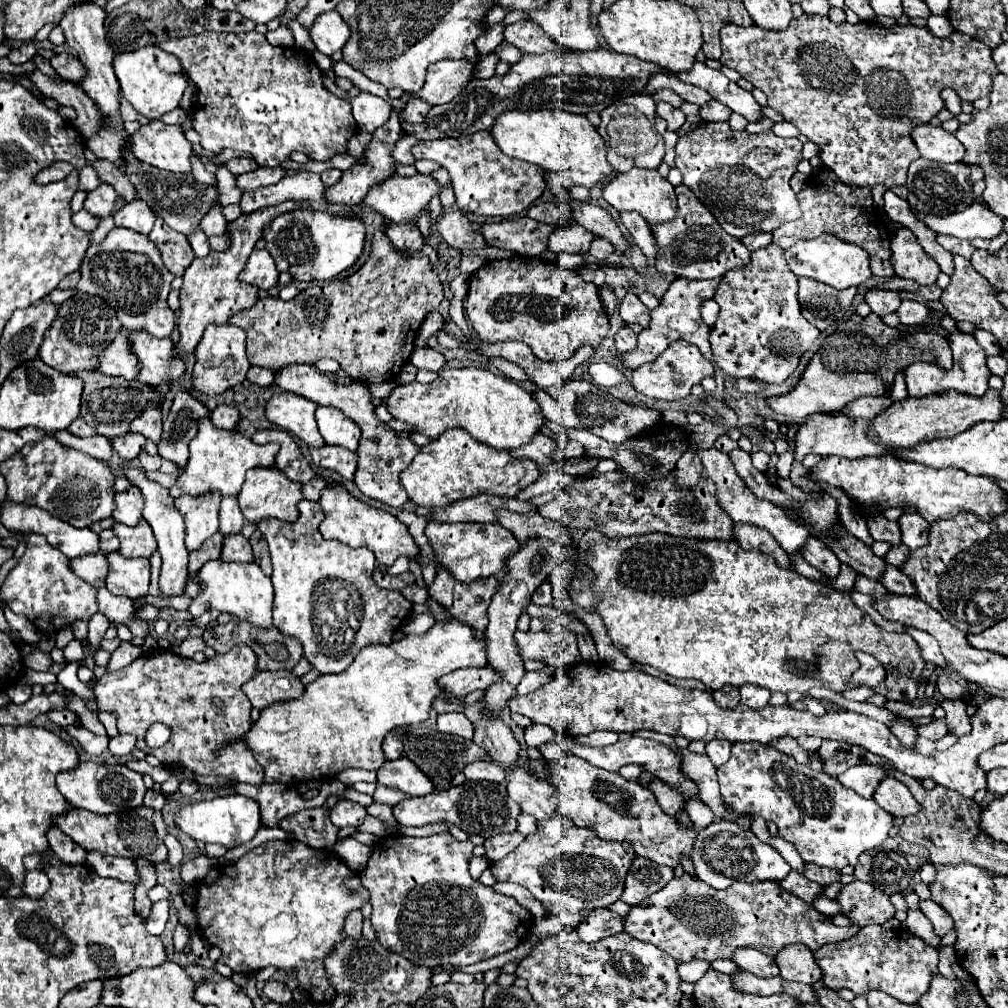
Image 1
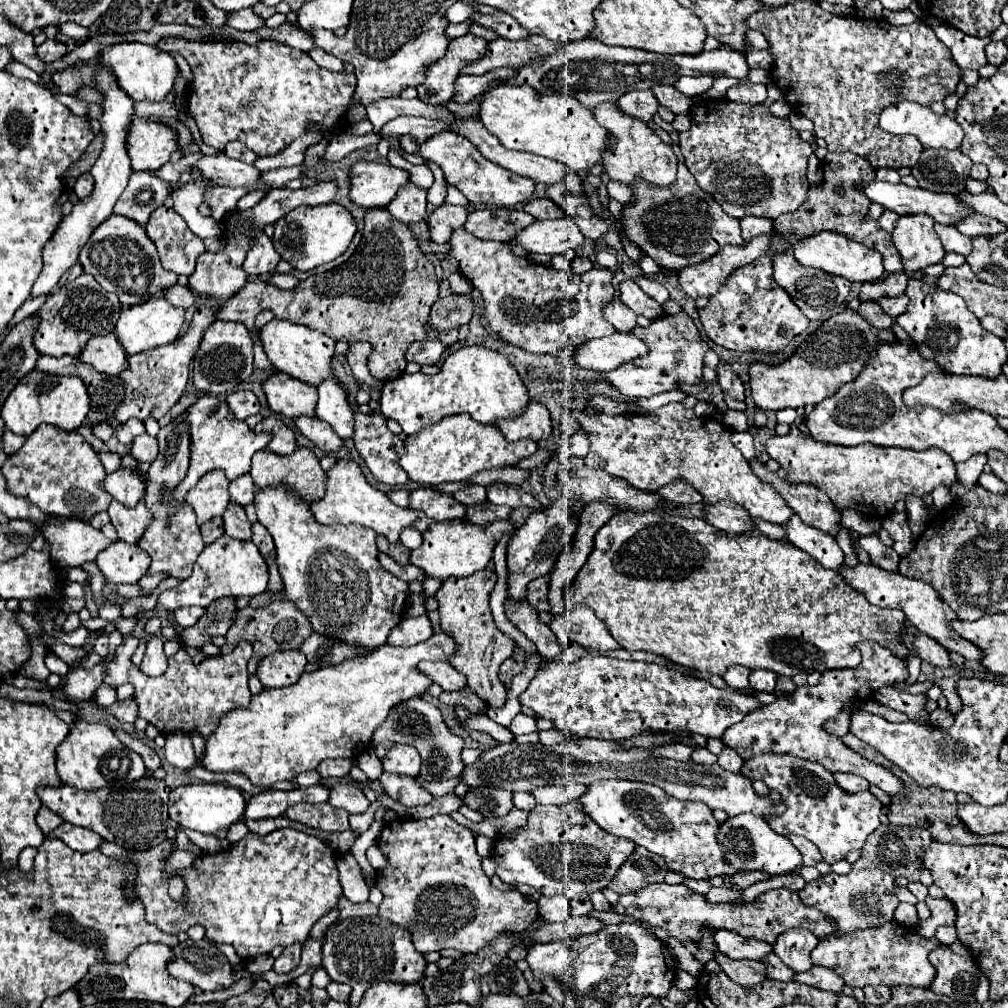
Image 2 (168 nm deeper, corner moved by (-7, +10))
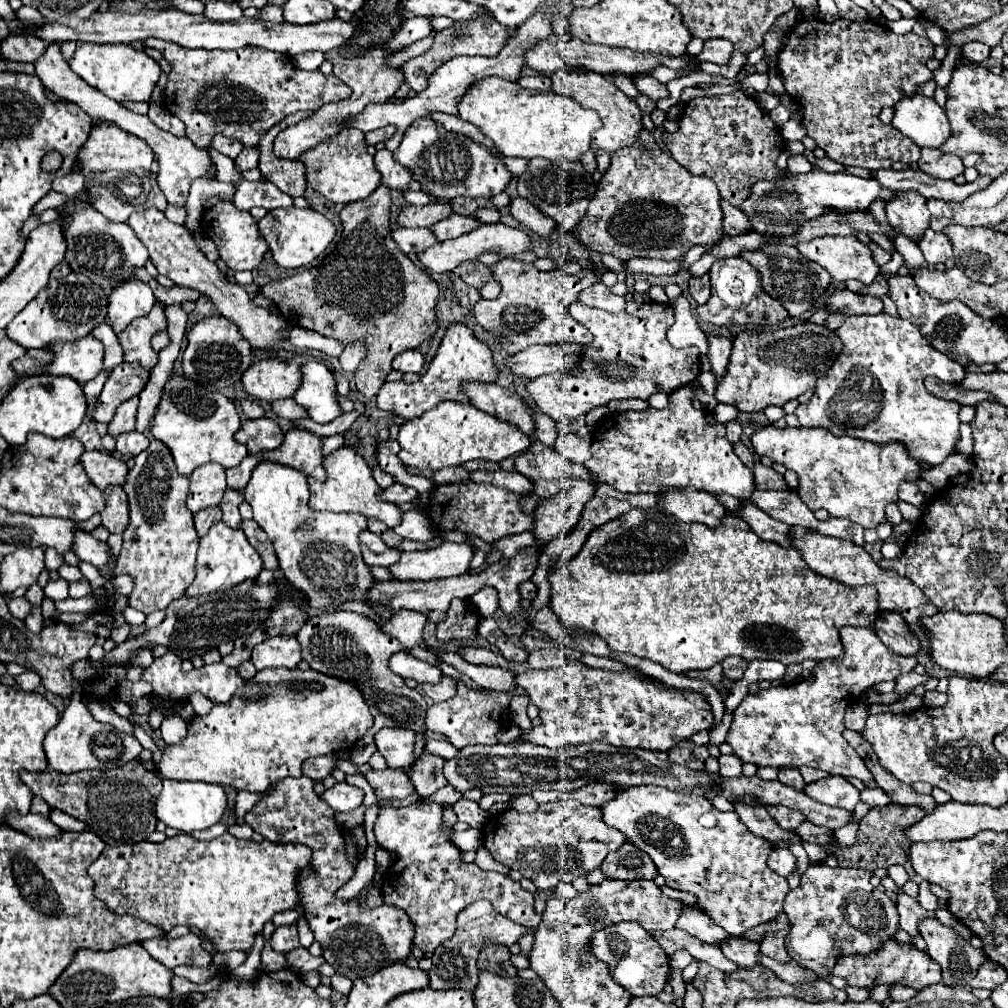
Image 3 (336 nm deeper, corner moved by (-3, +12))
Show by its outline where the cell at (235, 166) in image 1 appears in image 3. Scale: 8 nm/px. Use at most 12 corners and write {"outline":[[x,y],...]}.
{"outline":[[212,137],[216,151],[236,159],[244,147],[232,137]]}

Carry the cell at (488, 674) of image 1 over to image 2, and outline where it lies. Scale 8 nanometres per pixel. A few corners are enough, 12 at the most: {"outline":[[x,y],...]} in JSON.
{"outline":[[422,661],[422,671],[444,691],[460,691],[466,677],[446,661]]}

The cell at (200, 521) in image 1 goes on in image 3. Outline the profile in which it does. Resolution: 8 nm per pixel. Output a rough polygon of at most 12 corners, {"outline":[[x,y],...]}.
{"outline":[[206,463],[190,475],[192,513],[214,507],[226,491],[226,469]]}

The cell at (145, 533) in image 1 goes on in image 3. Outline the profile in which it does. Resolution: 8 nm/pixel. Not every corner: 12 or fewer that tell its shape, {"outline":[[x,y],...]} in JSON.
{"outline":[[118,485],[104,489],[106,507],[100,513],[110,533],[124,533],[128,501]]}

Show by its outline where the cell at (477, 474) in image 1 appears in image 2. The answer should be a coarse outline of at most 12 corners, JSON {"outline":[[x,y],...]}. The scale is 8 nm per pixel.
{"outline":[[462,413],[408,435],[420,487],[514,467],[538,449]]}

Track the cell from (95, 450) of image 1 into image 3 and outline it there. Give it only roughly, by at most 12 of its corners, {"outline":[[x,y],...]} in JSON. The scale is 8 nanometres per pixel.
{"outline":[[116,575],[112,583],[120,595],[130,595],[134,581]]}

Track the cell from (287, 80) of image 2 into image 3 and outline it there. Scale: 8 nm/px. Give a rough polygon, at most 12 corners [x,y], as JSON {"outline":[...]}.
{"outline":[[146,39],[170,63],[186,139],[258,145],[296,111],[342,101],[334,75],[268,49]]}

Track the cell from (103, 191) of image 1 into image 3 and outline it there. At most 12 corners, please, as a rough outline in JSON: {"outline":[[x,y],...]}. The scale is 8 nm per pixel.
{"outline":[[68,173],[52,181],[52,191],[76,197],[84,189],[80,173]]}

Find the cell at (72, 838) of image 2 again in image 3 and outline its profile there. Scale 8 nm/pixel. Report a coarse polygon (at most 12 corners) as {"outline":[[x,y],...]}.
{"outline":[[6,813],[6,823],[30,837],[56,837],[60,827],[38,813]]}

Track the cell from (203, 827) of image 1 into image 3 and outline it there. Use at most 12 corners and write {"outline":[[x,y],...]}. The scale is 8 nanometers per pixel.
{"outline":[[164,781],[156,817],[180,833],[202,831],[226,811],[224,787]]}

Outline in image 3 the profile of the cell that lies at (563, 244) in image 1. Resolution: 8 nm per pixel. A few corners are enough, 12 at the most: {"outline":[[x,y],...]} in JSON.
{"outline":[[498,225],[432,245],[416,257],[432,273],[450,273],[482,253],[526,251],[526,231]]}

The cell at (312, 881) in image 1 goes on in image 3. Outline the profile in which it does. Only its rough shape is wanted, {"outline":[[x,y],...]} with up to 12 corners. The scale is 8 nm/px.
{"outline":[[176,835],[88,867],[116,915],[248,951],[310,847]]}

